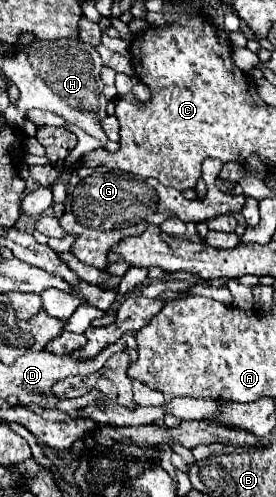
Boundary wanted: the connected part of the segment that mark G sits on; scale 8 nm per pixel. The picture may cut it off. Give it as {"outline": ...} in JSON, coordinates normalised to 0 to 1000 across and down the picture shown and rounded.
{"outline":[[[750,318],[736,326],[736,364],[750,368],[750,396],[736,404],[678,404],[649,384],[620,376],[591,376],[569,360],[496,360],[460,352],[453,344],[330,344],[279,336],[257,348],[243,372],[236,429],[214,437],[214,453],[243,473],[272,473],[272,489],[257,509],[293,525],[359,545],[388,541],[388,513],[409,493],[446,485],[453,477],[489,477],[518,469],[533,453],[583,453],[612,437],[649,437],[656,445],[750,445],[764,437],[866,429],[888,412],[880,392],[815,392],[793,384],[786,360],[808,336],[790,320]]]}

